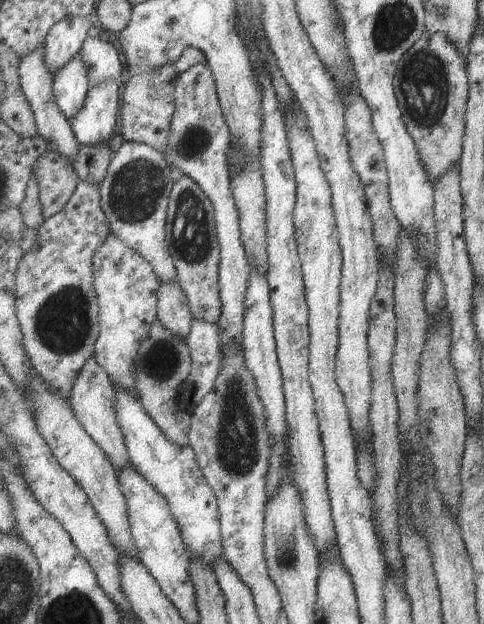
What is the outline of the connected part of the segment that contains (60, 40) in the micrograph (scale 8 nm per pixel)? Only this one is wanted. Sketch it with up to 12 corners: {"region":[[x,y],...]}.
{"region":[[68,16],[51,28],[46,64],[58,74],[78,56],[92,26]]}

